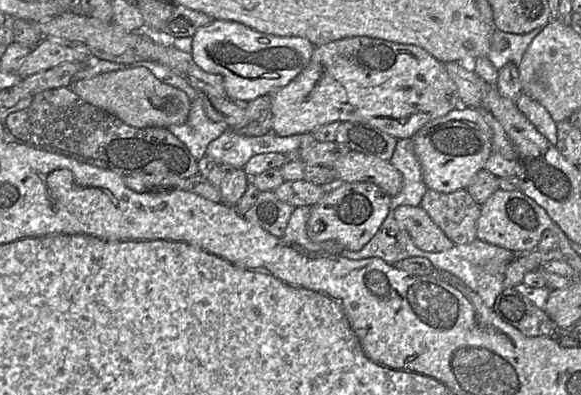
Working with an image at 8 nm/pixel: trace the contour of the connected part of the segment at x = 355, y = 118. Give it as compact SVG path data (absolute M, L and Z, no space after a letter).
M355 36L316 46L306 67L286 86L271 95L271 133L288 137L311 133L333 122L361 122L372 125L396 139L411 139L428 121L461 107L457 87L444 64L423 48L368 36Z

